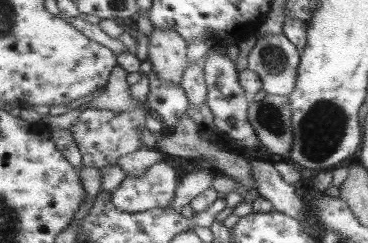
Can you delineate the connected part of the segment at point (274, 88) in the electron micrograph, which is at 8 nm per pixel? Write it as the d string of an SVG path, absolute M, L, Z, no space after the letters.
M282 32L279 35L262 34L255 49L250 51L249 69L259 74L263 82L263 90L267 95L281 95L289 98L295 92L299 77L299 66L302 51Z

